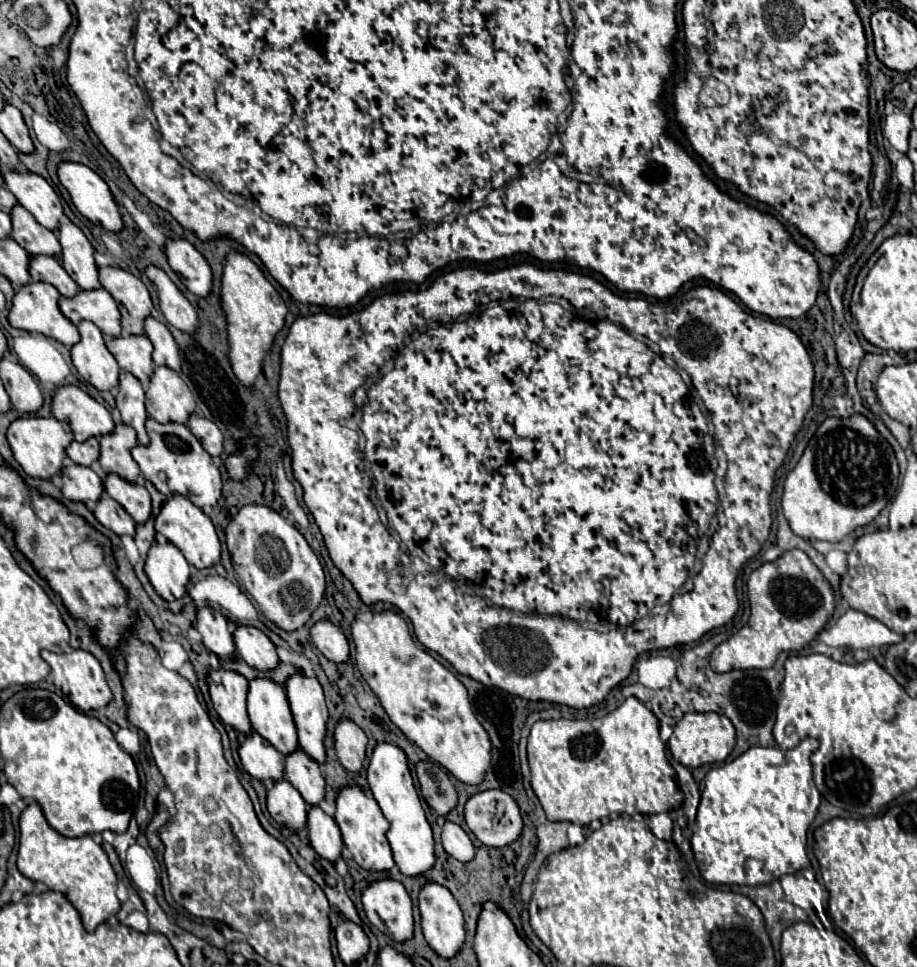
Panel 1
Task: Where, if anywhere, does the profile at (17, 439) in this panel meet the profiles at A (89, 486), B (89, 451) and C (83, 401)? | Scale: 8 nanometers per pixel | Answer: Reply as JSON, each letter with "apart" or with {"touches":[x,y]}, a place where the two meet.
{"A":{"touches":[61,469]},"B":{"touches":[67,447]},"C":{"touches":[67,424]}}

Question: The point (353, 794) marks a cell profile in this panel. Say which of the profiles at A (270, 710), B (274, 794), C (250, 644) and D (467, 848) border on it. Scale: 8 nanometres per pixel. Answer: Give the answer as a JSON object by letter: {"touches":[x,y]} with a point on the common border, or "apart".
{"A":"apart","B":"apart","C":"apart","D":"apart"}

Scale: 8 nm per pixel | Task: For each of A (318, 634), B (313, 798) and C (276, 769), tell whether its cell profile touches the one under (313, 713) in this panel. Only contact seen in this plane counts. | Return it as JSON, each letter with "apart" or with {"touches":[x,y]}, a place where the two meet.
{"A":"apart","B":{"touches":[308,754]},"C":"apart"}

